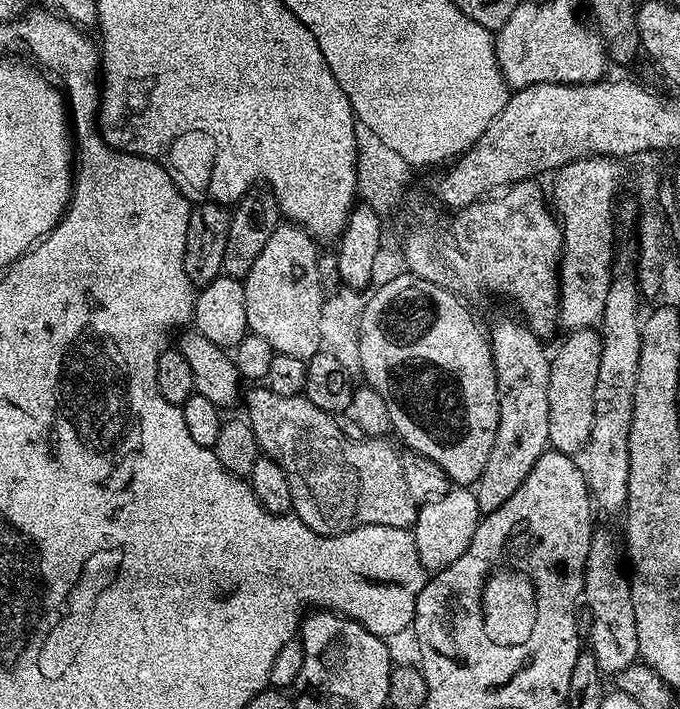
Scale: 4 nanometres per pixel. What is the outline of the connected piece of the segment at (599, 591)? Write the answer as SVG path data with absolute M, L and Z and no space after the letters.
M597 527L592 533L590 554L584 567L583 603L588 603L588 616L592 625L586 628L586 636L592 639L590 650L596 655L601 673L615 674L626 666L637 663L640 655L640 634L634 622L632 585L629 577L620 569L620 548L606 529Z

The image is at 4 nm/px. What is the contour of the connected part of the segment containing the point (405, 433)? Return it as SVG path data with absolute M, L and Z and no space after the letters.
M406 271L401 277L387 284L377 287L363 305L359 313L360 340L357 342L360 351L359 371L364 371L367 387L374 389L382 398L386 398L386 410L390 410L391 431L397 432L404 439L404 448L424 455L432 459L445 471L449 481L456 486L472 486L479 480L480 475L486 470L486 458L490 458L490 450L494 446L494 438L498 434L498 414L500 413L500 399L498 398L498 382L496 381L496 371L492 361L492 346L489 337L482 329L476 325L476 320L472 317L472 312L467 308L465 301L454 292L447 292L442 286L434 282L426 282L422 278L413 276Z

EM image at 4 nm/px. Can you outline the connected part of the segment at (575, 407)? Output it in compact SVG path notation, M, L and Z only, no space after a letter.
M577 328L569 331L564 345L550 356L550 430L549 445L557 452L575 457L588 444L594 422L594 386L598 383L598 362L602 342L596 328Z

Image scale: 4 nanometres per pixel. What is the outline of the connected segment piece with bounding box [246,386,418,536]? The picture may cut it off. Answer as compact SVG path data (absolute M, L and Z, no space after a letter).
M252 386L246 392L246 400L248 396L248 413L246 419L254 430L256 441L260 444L260 451L263 455L270 457L278 462L278 466L282 466L282 470L286 474L286 482L290 482L290 498L292 499L292 512L306 526L310 526L310 530L314 530L323 536L337 536L343 532L349 532L352 528L361 528L362 526L398 526L399 528L411 529L416 521L418 502L411 496L410 490L407 489L406 479L403 477L403 468L400 465L401 453L395 452L384 438L365 438L362 440L351 440L342 434L342 430L338 430L335 419L329 413L318 410L318 406L314 406L314 402L307 400L303 394L298 396L279 396L274 394L266 386Z

